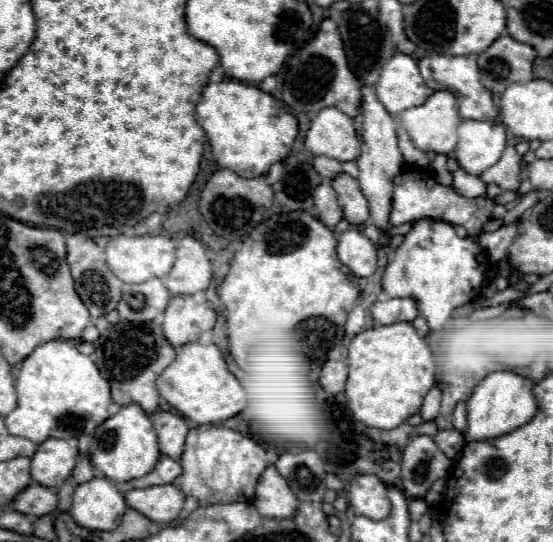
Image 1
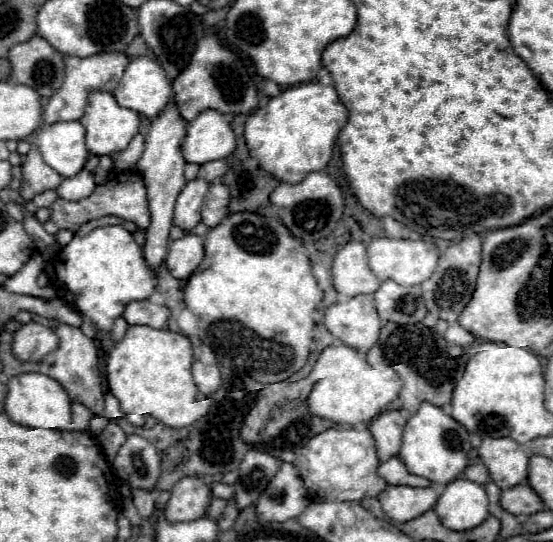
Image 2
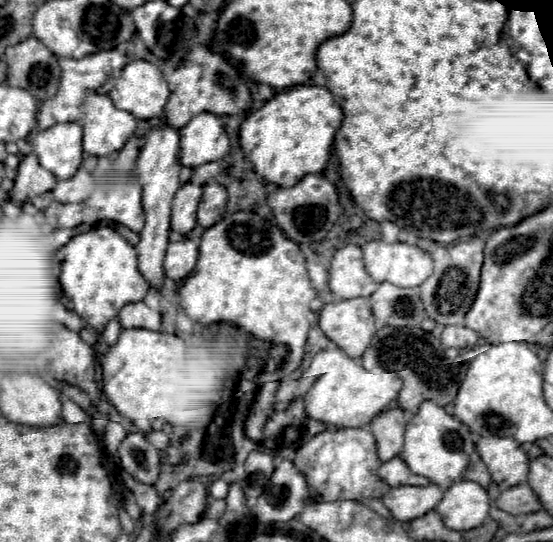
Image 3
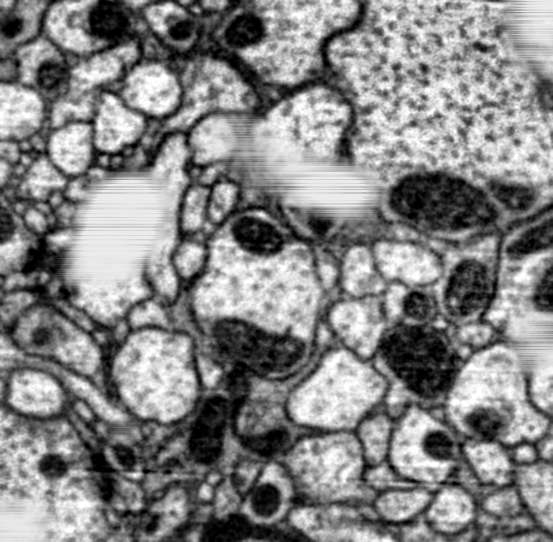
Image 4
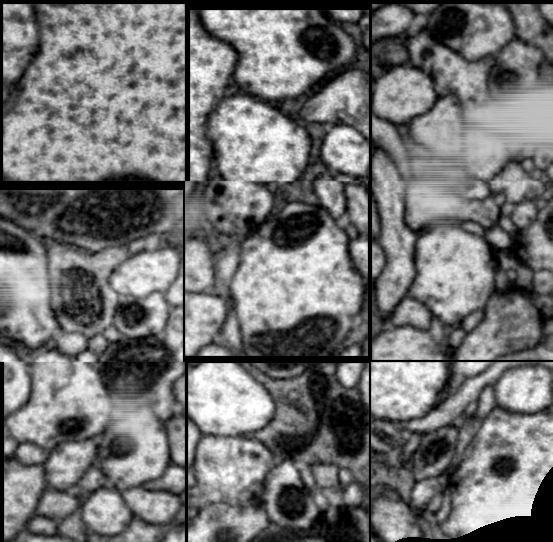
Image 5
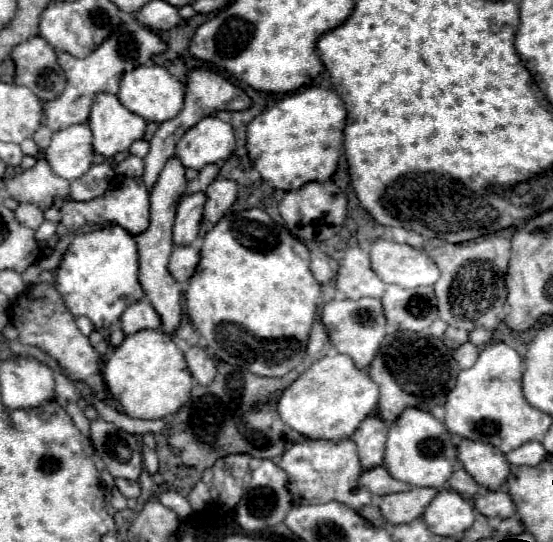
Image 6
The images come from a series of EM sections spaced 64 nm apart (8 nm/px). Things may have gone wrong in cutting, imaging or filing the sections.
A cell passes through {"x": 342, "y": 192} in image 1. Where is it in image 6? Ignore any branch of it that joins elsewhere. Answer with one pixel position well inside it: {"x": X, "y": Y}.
{"x": 189, "y": 216}

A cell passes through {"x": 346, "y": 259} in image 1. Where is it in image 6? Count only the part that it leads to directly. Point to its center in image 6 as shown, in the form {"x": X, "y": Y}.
{"x": 184, "y": 262}

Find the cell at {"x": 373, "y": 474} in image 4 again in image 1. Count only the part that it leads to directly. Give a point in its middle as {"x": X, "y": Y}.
{"x": 167, "y": 470}

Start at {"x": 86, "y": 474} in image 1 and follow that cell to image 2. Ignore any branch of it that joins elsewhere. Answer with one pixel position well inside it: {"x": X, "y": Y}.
{"x": 476, "y": 472}

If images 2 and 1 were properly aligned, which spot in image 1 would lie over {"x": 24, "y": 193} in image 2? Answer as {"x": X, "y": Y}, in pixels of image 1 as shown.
{"x": 519, "y": 192}

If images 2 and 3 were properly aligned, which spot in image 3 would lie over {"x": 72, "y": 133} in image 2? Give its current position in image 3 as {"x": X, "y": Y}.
{"x": 69, "y": 134}

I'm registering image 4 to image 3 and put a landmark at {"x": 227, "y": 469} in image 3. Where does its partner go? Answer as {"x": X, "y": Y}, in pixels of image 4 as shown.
{"x": 215, "y": 471}

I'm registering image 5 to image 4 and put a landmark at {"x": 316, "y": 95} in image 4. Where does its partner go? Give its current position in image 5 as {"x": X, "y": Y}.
{"x": 241, "y": 105}

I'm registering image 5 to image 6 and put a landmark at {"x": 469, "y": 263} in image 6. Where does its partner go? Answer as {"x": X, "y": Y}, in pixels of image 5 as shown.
{"x": 81, "y": 272}

